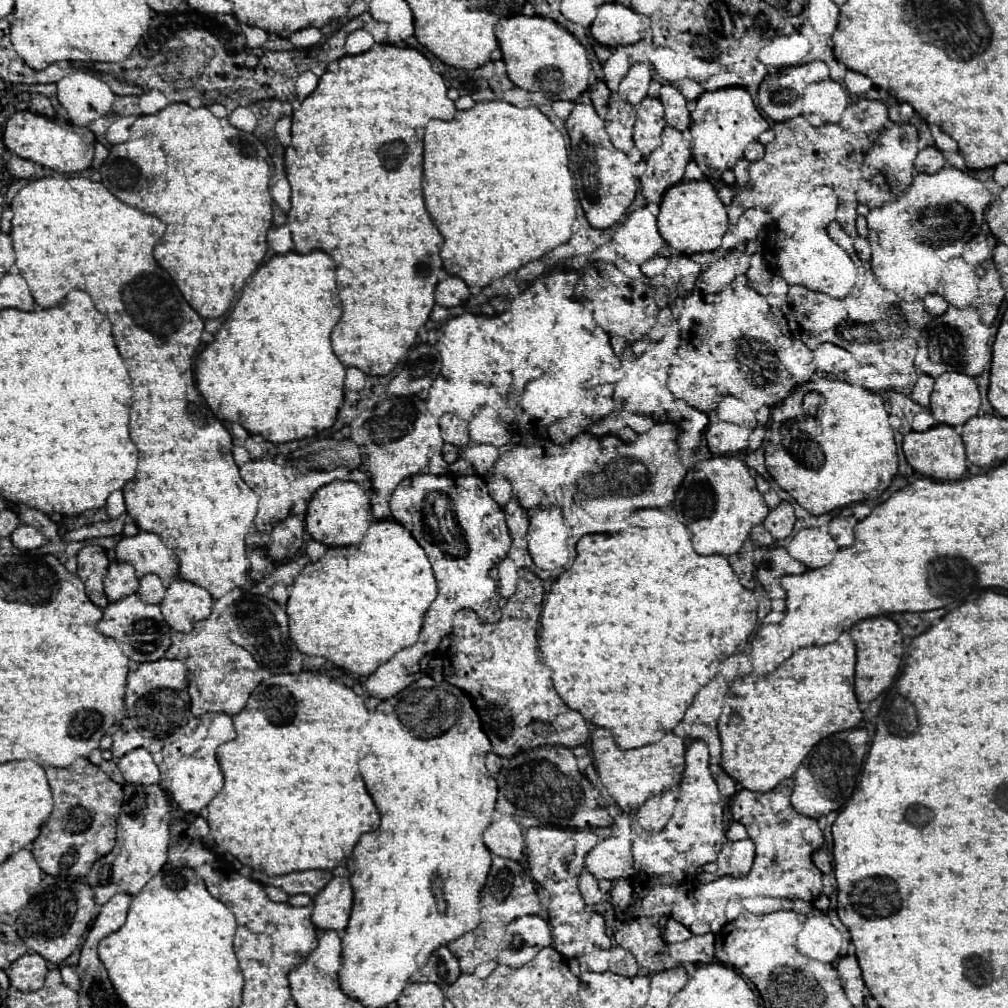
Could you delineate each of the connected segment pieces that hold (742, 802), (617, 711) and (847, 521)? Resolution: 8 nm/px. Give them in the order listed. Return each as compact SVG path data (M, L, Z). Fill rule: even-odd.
M775 786L771 792L757 794L751 790L739 790L731 800L731 812L737 822L741 822L749 838L757 844L757 856L753 862L753 870L745 878L719 876L717 880L703 884L695 890L695 908L701 922L707 922L713 932L717 932L725 920L725 906L731 898L787 898L787 900L807 900L813 902L823 894L821 878L823 874L815 868L811 854L821 849L824 839L818 823L797 814L791 808L789 794Z
M641 508L635 510L627 522L625 530L613 532L613 534L587 534L577 542L577 558L569 570L565 570L553 583L551 591L544 595L543 608L540 619L539 650L543 662L551 668L553 672L553 686L561 700L571 708L583 714L587 720L601 728L609 728L615 734L615 744L621 750L629 748L639 748L645 744L657 742L663 734L673 732L681 723L685 710L691 706L695 694L711 684L717 678L717 668L725 656L731 656L735 652L747 652L749 638L753 628L757 626L757 600L753 598L751 592L743 588L739 582L737 574L733 572L731 564L727 562L725 556L699 556L691 548L689 542L689 528L673 520L669 524L669 518L665 516L663 510L651 510L651 508Z
M837 518L831 522L831 536L837 540L839 546L853 546L857 536L855 536L855 524L857 518Z

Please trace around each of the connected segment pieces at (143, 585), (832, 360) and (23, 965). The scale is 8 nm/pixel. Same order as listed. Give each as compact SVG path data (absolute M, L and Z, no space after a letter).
M147 574L140 579L137 593L147 604L160 604L164 598L165 588L159 576Z
M821 344L813 352L813 364L825 374L843 374L855 364L855 358L841 346Z
M25 954L19 960L15 960L7 970L11 986L19 992L39 990L43 986L47 972L47 960L39 954Z

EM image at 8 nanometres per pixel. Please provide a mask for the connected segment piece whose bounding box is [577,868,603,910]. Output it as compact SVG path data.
M585 868L585 870L579 874L579 878L577 878L577 880L579 880L579 890L581 890L583 898L585 898L587 908L589 908L589 910L593 910L593 908L601 902L601 898L603 898L597 878L595 878L595 876Z

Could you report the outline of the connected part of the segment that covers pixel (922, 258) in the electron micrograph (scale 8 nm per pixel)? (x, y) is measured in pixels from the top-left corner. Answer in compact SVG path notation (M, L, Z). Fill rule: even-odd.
M945 166L935 174L915 174L911 192L867 214L867 240L873 250L871 268L877 282L903 300L923 300L927 294L941 294L939 284L945 264L961 256L965 244L979 232L983 212L991 200L993 192L959 168Z

